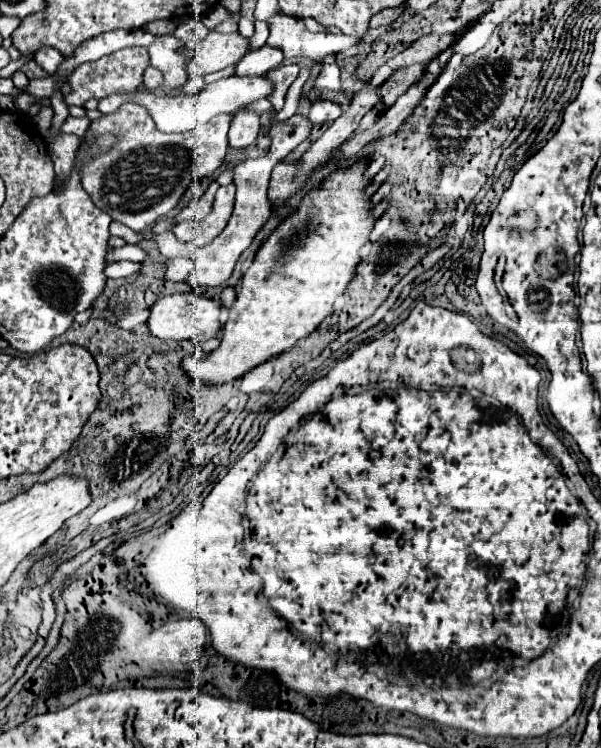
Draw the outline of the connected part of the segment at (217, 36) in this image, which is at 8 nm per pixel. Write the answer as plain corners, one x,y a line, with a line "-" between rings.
211,31
201,49
195,51
193,61
189,63
187,71
189,75
205,75
219,69
225,69
229,65
235,65
245,53
249,53
249,39
245,39
239,33
215,33

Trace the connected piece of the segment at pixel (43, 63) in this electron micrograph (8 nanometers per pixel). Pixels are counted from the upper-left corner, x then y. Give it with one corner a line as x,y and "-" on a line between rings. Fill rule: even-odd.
41,47
37,53
35,53
35,61
39,63
39,67
43,67
47,73
55,73
59,63
63,61
63,55
55,49
55,47

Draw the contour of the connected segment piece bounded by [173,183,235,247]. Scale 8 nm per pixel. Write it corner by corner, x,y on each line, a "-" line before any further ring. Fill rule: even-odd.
235,185
219,187
213,203
213,211
203,221
183,221
173,227
173,233
179,241
197,241
199,247
209,245
231,219
231,209
235,203

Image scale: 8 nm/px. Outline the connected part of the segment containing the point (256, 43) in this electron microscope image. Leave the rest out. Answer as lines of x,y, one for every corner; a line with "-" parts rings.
255,21
255,33
251,37
251,49
263,47
269,37
269,23
267,21

